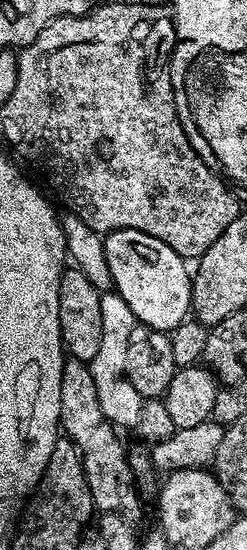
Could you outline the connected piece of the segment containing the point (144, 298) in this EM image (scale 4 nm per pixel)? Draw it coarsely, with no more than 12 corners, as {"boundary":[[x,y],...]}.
{"boundary":[[136,230],[107,234],[114,292],[168,335],[192,307],[183,257]]}

